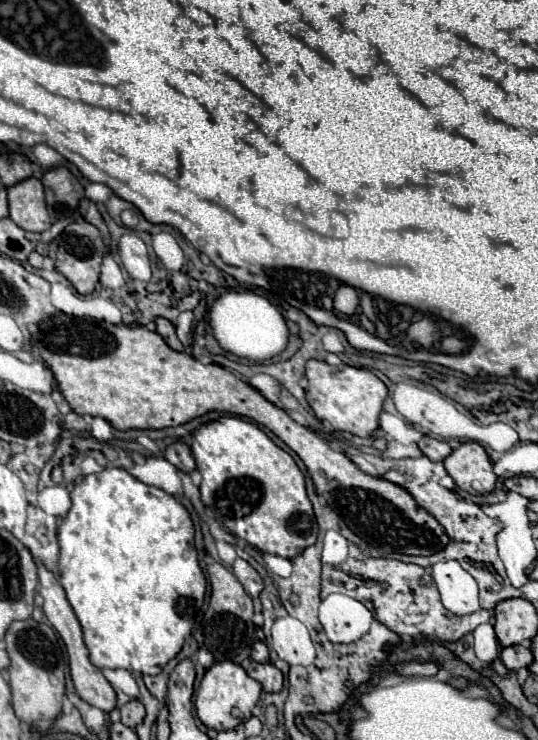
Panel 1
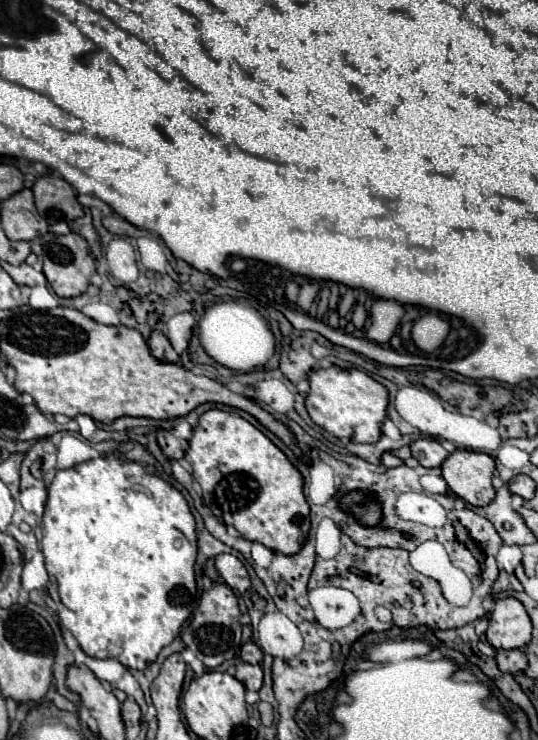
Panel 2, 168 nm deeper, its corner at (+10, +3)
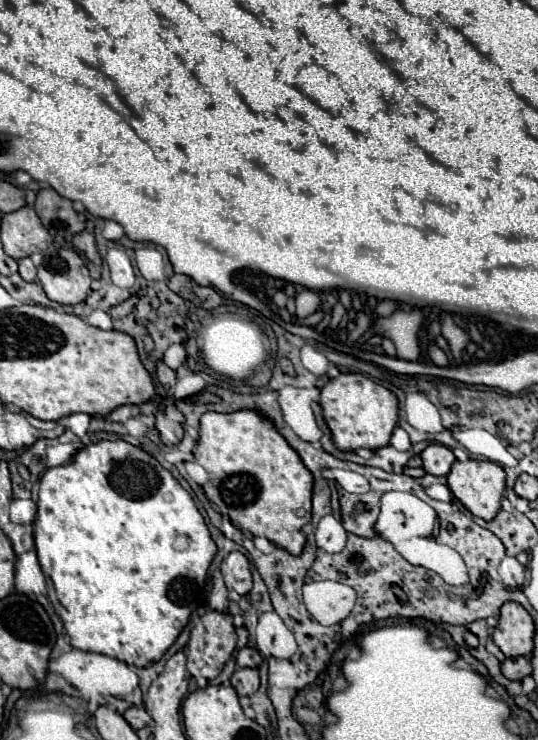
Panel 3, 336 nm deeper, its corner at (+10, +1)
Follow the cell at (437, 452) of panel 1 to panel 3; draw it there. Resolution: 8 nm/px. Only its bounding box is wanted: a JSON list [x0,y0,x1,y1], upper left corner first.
[420,443,456,475]

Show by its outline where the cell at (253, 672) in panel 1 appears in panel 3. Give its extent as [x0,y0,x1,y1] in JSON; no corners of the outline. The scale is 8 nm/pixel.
[230,667,260,697]

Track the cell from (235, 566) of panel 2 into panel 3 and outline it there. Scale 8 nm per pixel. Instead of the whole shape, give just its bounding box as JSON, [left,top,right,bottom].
[222,551,252,595]

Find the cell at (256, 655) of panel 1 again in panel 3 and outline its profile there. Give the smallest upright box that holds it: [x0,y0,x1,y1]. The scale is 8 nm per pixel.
[236,647,262,669]

